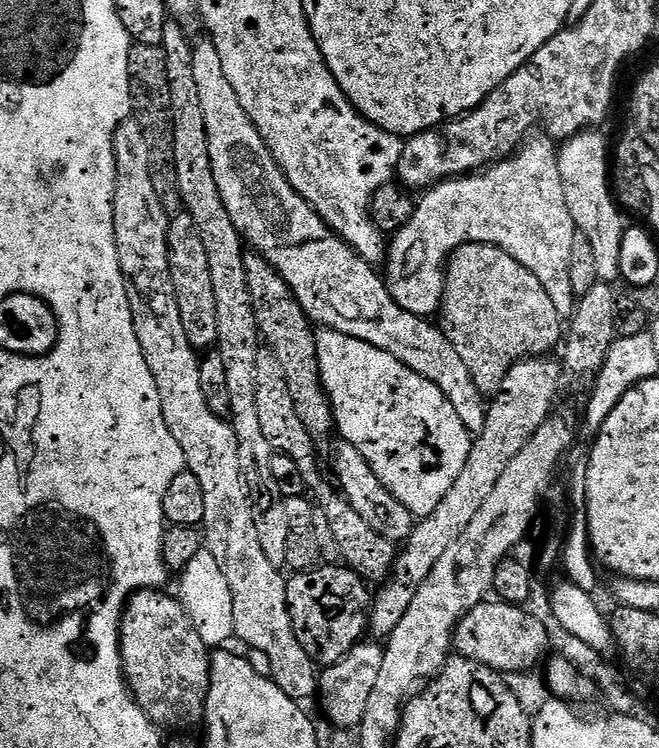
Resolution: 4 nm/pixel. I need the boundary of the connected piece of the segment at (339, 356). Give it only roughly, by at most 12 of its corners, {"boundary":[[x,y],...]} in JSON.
{"boundary":[[319,333],[343,439],[413,517],[446,498],[470,433],[394,354]]}

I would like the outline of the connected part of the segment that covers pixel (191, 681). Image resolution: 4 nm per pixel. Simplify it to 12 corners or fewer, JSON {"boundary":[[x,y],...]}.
{"boundary":[[164,590],[131,597],[124,667],[165,729],[206,716],[210,648]]}

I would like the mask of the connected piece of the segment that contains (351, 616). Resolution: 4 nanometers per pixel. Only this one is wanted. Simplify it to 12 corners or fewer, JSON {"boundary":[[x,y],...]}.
{"boundary":[[351,568],[287,581],[296,637],[317,665],[347,658],[374,608]]}

